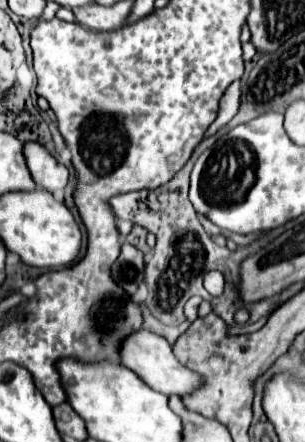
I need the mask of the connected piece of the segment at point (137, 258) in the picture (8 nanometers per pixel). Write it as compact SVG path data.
M123 244L119 258L115 260L115 264L111 268L113 280L127 294L135 294L137 286L143 282L143 270L145 270L145 262L143 262L141 250L137 250L131 244Z

